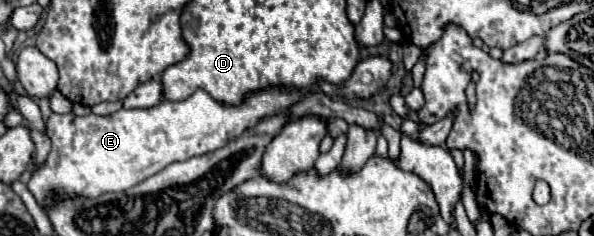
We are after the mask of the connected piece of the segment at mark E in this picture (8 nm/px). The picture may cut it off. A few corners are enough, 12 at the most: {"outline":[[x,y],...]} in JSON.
{"outline":[[197,90],[107,116],[51,114],[27,188],[43,210],[129,190],[301,94]]}

